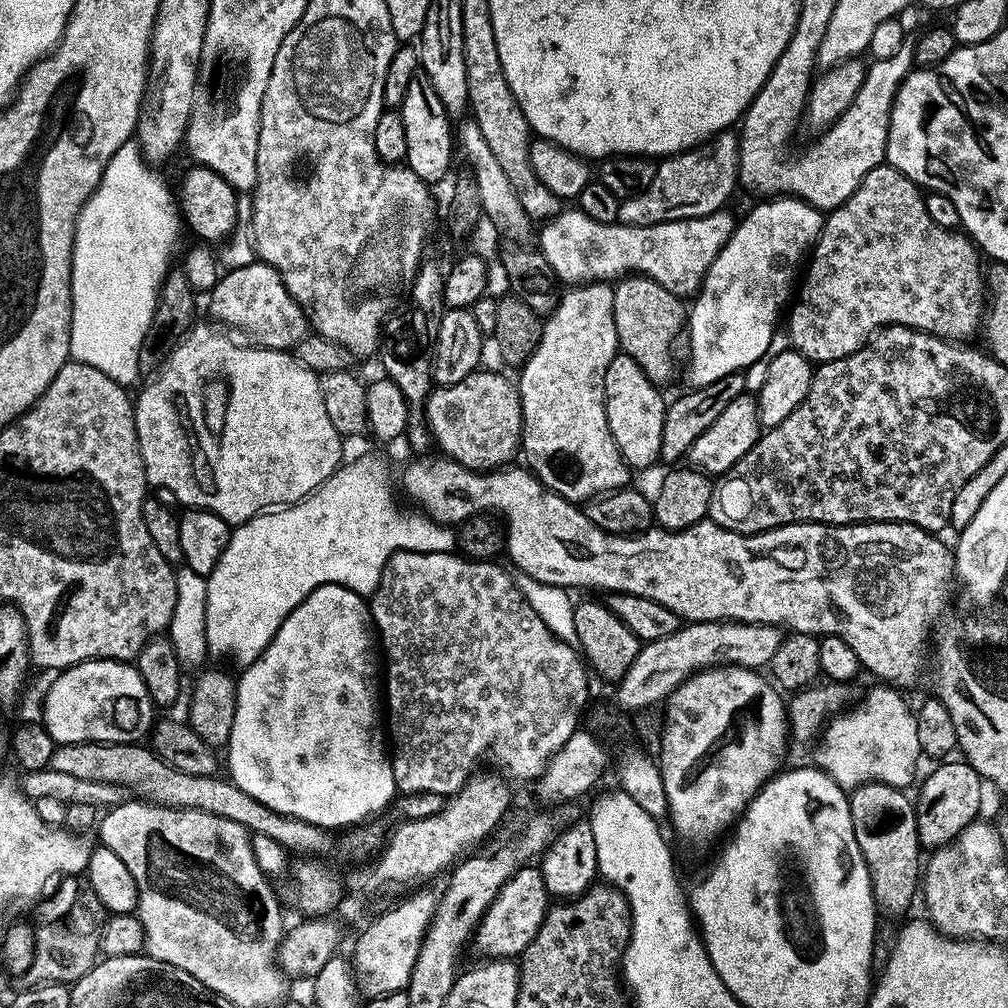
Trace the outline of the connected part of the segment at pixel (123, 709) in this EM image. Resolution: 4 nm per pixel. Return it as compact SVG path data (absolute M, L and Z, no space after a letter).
M83 660L59 673L60 676L48 688L44 696L42 723L56 746L74 744L131 744L144 739L152 728L154 705L140 671L131 663L118 660Z

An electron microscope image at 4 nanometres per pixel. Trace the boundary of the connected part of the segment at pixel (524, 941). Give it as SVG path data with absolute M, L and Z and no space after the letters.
M520 866L508 879L492 902L484 910L484 917L474 933L474 944L477 944L488 958L516 958L530 946L532 939L543 926L544 916L550 907L548 901L550 889L544 884L543 874L539 867Z

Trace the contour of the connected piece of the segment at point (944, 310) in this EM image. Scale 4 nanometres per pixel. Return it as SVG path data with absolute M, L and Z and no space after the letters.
M882 163L874 170L870 170L870 174L866 174L866 178L862 178L858 190L854 190L854 194L850 194L850 198L846 198L846 202L842 202L837 208L831 209L824 217L820 237L810 249L810 259L807 261L802 283L795 293L794 303L791 305L791 308L793 307L792 313L790 313L791 308L787 313L787 316L789 316L786 331L791 347L817 365L828 364L828 366L832 366L835 365L836 361L865 347L877 330L889 324L905 324L907 328L918 328L922 332L930 332L934 336L943 336L944 339L953 342L967 341L969 339L967 336L972 336L975 332L977 335L982 324L982 317L986 312L986 280L982 275L980 260L982 261L981 253L975 243L963 231L943 228L938 222L934 222L933 218L930 218L930 214L927 213L924 205L924 196L921 189L913 180L906 178L891 164Z

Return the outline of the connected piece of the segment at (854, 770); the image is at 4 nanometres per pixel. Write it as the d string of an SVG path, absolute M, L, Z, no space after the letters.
M886 686L882 690L871 690L866 710L847 711L825 725L824 744L817 748L814 764L845 790L865 783L907 789L914 780L918 760L922 757L920 726L895 687Z

